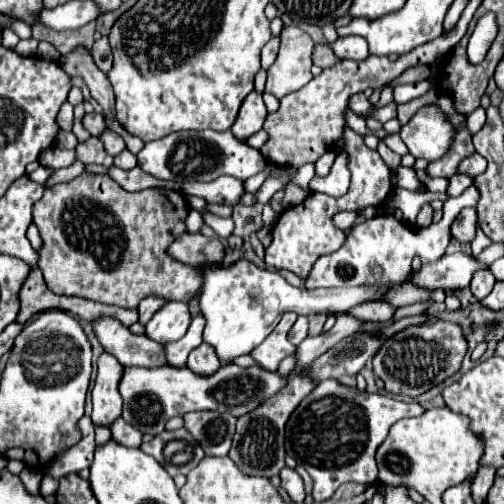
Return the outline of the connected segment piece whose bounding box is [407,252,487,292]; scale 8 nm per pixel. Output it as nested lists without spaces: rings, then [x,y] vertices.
[[[455,252],[449,256],[439,258],[439,262],[423,264],[419,272],[411,272],[407,280],[413,280],[419,286],[427,288],[441,288],[447,292],[455,292],[467,288],[473,274],[477,270],[485,270],[487,266],[481,264],[473,254]]]

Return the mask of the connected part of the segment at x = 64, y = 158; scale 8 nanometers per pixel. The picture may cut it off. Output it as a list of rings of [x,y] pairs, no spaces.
[[[51,146],[47,148],[45,152],[41,152],[39,156],[39,162],[43,166],[49,166],[49,168],[63,168],[63,166],[69,166],[77,160],[77,152],[75,150],[63,150],[59,146]]]

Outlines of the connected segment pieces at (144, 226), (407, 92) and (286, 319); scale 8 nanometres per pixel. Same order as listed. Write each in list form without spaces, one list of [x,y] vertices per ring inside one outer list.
[[[83,172],[81,176],[77,176],[75,180],[71,182],[65,182],[65,184],[55,184],[55,186],[49,186],[43,194],[43,198],[39,202],[35,202],[33,206],[33,222],[37,224],[39,228],[39,234],[41,234],[41,250],[37,252],[39,254],[39,268],[45,276],[45,282],[49,286],[51,292],[55,294],[65,294],[65,296],[83,296],[83,298],[89,298],[89,300],[99,300],[103,304],[115,304],[115,306],[121,306],[121,308],[137,308],[139,302],[147,296],[157,296],[157,298],[163,298],[163,300],[181,300],[181,302],[189,302],[197,290],[199,290],[199,270],[193,268],[193,266],[187,266],[187,264],[181,264],[181,262],[175,262],[173,258],[167,256],[167,246],[179,236],[183,234],[187,228],[185,228],[185,218],[187,218],[187,212],[189,212],[189,204],[187,200],[183,198],[181,192],[177,190],[167,190],[167,188],[147,188],[147,190],[141,190],[141,192],[127,192],[123,190],[111,176],[107,174],[91,174],[91,172]]]
[[[427,80],[425,82],[417,82],[417,84],[409,84],[409,86],[395,86],[395,102],[397,104],[409,102],[409,100],[425,94],[429,88],[431,88],[431,84]]]
[[[287,312],[283,314],[281,322],[275,326],[275,330],[269,334],[267,340],[263,340],[263,344],[259,344],[251,356],[265,368],[269,370],[275,370],[279,366],[279,362],[285,358],[285,356],[291,356],[295,354],[297,346],[289,342],[287,338],[287,332],[291,330],[291,326],[295,324],[297,320],[297,314],[295,312]]]

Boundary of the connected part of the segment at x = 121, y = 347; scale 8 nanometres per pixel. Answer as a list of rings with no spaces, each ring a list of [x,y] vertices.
[[[101,316],[95,318],[93,330],[105,352],[113,354],[123,366],[143,366],[143,368],[153,368],[153,366],[163,366],[165,354],[163,348],[143,336],[133,334],[127,326],[121,326],[121,322],[113,316]]]

